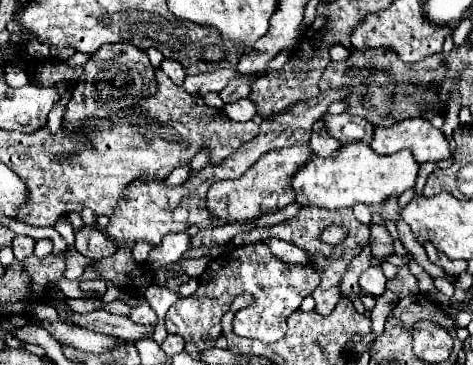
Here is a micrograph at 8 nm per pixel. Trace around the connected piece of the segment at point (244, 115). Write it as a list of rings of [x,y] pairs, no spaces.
[[[243,98],[235,104],[225,104],[223,106],[225,114],[231,118],[231,120],[239,120],[239,122],[247,122],[251,120],[255,114],[257,114],[257,104],[251,100],[251,98]]]

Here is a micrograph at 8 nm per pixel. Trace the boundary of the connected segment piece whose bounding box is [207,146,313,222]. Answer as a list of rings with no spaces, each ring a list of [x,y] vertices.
[[[291,146],[275,152],[267,152],[255,166],[251,166],[241,178],[237,180],[219,180],[207,192],[207,210],[217,220],[229,222],[253,222],[265,214],[277,212],[287,204],[295,202],[295,190],[291,188],[289,180],[291,174],[311,158],[309,146]]]

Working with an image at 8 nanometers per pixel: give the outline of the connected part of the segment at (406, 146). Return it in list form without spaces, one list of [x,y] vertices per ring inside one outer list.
[[[407,118],[391,128],[375,128],[371,148],[383,156],[411,150],[419,164],[447,160],[451,156],[445,134],[425,118]]]

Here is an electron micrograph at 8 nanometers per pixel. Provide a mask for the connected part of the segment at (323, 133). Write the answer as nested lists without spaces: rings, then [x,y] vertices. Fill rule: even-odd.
[[[323,118],[315,122],[309,144],[311,144],[311,148],[313,148],[319,156],[335,156],[337,150],[341,148],[341,144],[335,142],[335,138],[331,138],[331,134],[327,132]]]

